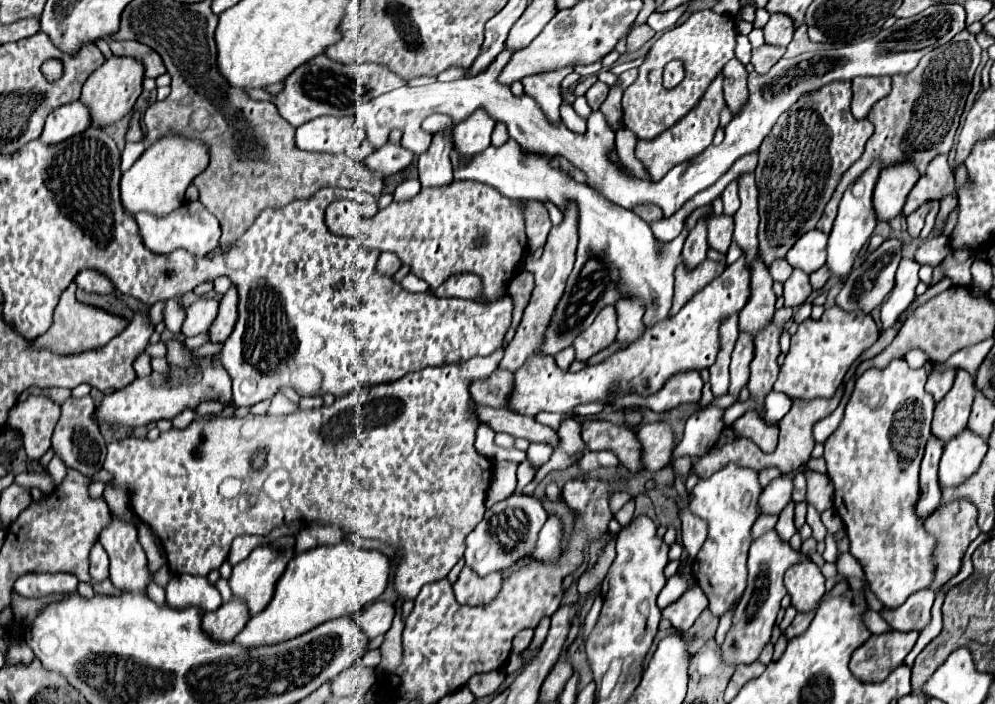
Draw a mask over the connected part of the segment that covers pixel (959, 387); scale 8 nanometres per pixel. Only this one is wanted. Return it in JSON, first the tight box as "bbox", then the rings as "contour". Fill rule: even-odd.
{"bbox":[931,368,975,442],"contour":[[[959,368],[955,374],[953,388],[935,406],[931,426],[933,436],[939,436],[943,442],[957,436],[967,426],[973,398],[975,398],[975,378],[967,370]]]}

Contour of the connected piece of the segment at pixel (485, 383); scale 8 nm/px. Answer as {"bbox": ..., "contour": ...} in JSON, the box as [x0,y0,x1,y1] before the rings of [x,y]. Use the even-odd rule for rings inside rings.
{"bbox":[469,368,511,408],"contour":[[[497,368],[489,378],[473,380],[469,386],[471,398],[477,404],[501,408],[507,402],[507,388],[511,388],[511,372]]]}

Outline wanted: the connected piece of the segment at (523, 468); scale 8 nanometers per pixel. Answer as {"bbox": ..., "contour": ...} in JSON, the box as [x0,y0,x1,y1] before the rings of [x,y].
{"bbox":[517,460,537,490],"contour":[[[529,460],[521,462],[521,464],[519,464],[519,468],[517,468],[517,482],[519,482],[517,490],[521,490],[523,486],[527,486],[527,484],[535,478],[535,472],[537,472],[537,468],[535,468]]]}

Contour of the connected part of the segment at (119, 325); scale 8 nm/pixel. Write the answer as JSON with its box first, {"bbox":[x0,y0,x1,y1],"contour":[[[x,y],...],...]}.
{"bbox":[35,284,127,354],"contour":[[[71,284],[63,292],[57,308],[59,308],[59,312],[55,314],[55,322],[51,324],[49,332],[35,340],[37,348],[53,348],[53,352],[59,352],[59,354],[79,354],[79,352],[85,352],[91,348],[105,346],[109,340],[113,340],[127,326],[127,320],[123,320],[119,316],[113,316],[113,314],[107,314],[99,308],[77,302],[75,300],[75,284]]]}

